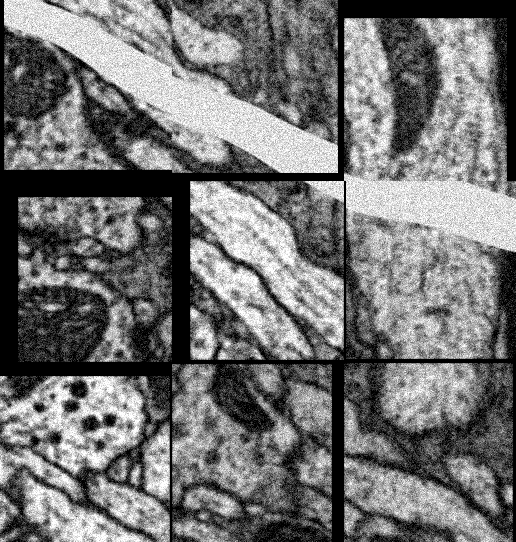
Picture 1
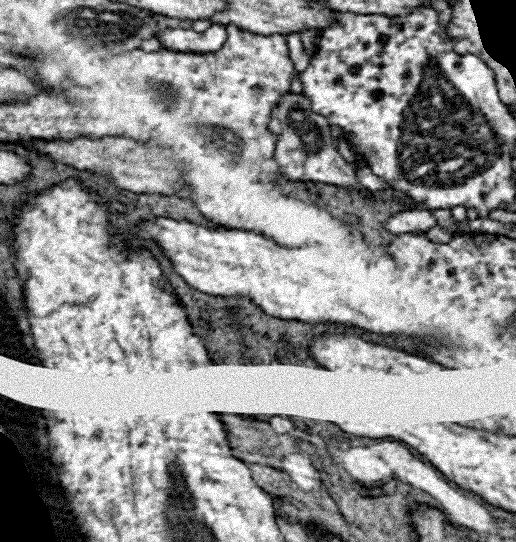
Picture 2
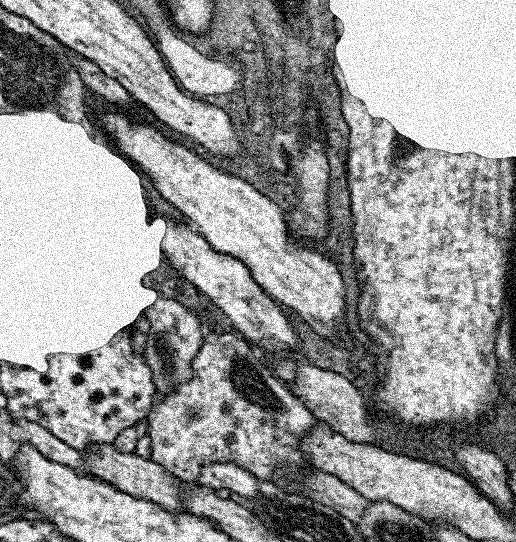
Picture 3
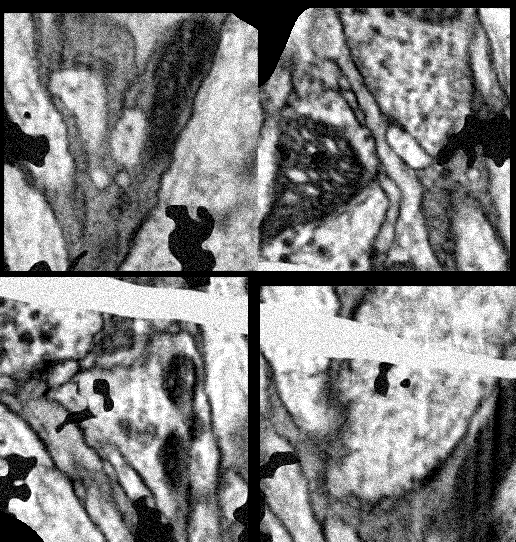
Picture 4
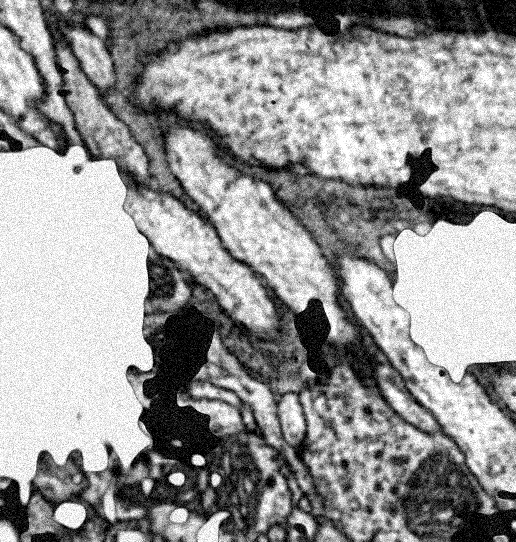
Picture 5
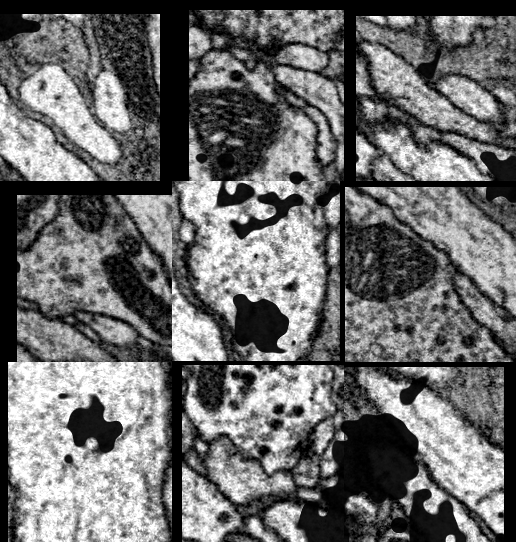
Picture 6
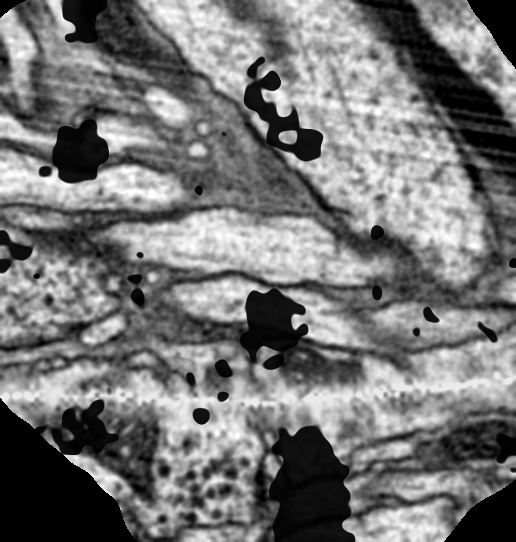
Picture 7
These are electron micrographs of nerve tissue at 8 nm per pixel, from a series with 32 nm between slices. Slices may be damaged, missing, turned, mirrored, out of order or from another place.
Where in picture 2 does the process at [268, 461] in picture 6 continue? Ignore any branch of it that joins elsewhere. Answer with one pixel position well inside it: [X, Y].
[405, 104]

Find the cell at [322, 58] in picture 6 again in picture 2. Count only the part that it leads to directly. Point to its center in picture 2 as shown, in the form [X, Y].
[415, 220]

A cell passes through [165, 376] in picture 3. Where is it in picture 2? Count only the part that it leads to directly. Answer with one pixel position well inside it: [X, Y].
[304, 152]

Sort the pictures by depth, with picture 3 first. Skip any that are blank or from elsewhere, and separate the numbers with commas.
3, 1, 2, 7, 4, 5, 6

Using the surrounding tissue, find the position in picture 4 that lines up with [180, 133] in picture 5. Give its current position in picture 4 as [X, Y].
[330, 433]

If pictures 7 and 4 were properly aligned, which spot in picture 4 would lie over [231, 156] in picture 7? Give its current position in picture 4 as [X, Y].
[106, 212]

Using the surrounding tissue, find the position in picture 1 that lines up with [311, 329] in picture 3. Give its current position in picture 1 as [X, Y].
[323, 340]

